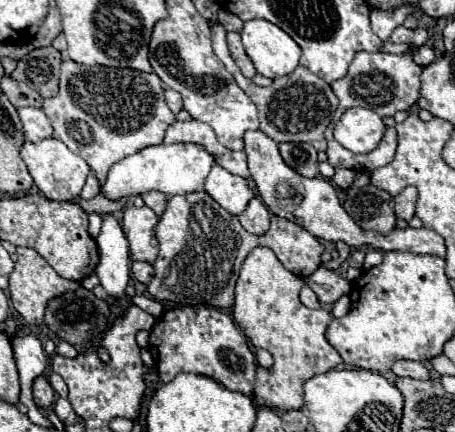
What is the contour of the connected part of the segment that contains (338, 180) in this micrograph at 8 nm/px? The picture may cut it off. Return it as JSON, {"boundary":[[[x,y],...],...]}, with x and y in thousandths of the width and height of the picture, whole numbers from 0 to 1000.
{"boundary":[[[738,389],[736,407],[732,407],[732,421],[741,426],[741,431],[749,431],[749,435],[763,435],[763,431],[771,431],[771,421],[780,417],[780,394],[763,394],[763,389]]]}

